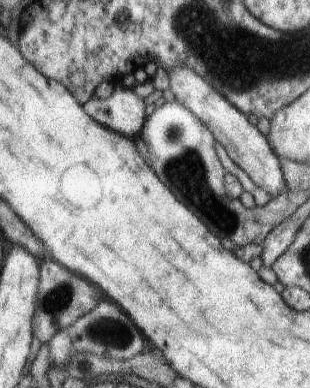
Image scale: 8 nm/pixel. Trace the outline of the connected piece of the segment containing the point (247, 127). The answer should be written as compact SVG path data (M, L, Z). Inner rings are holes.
M178 67L176 71L170 71L171 88L180 100L188 108L196 113L216 134L217 139L226 147L233 161L242 167L257 185L267 190L272 197L278 197L280 193L288 190L284 164L277 154L273 142L268 135L262 133L258 125L252 123L249 114L244 113L240 107L224 97L210 81L206 81L200 73L196 73L192 67Z

